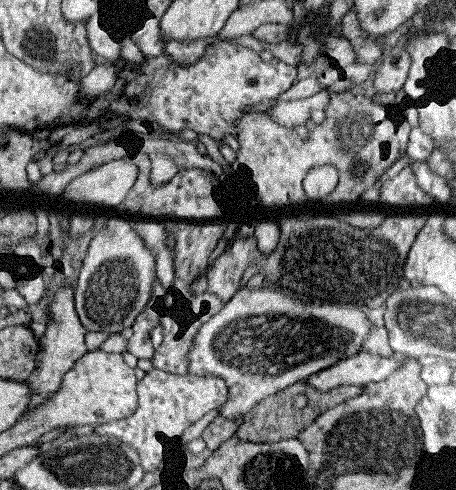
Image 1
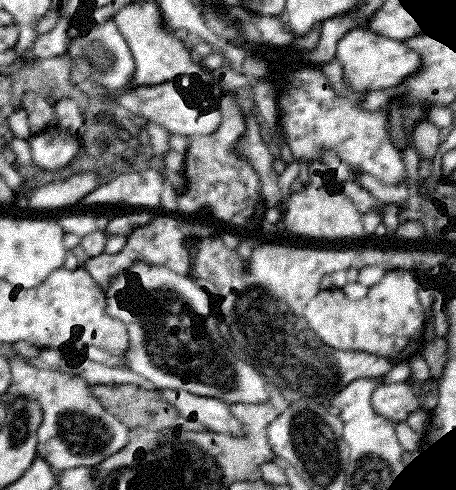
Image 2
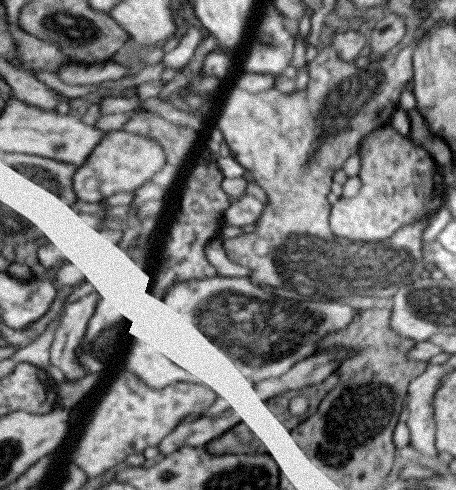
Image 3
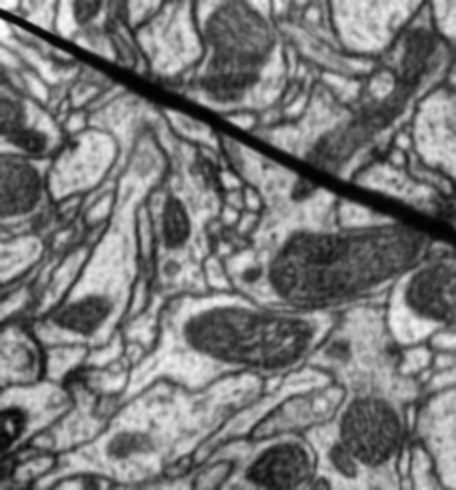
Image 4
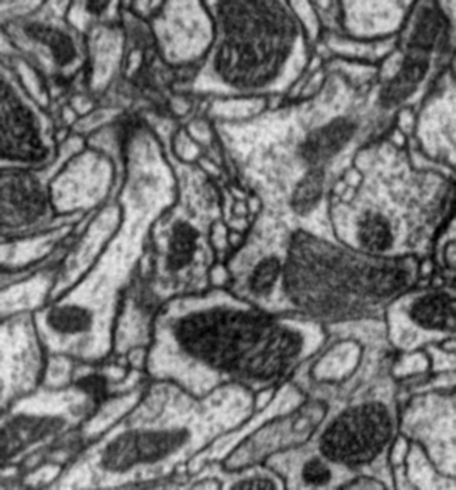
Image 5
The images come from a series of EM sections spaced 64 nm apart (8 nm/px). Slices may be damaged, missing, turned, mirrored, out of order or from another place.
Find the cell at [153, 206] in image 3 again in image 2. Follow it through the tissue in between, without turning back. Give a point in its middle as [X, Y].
[175, 162]

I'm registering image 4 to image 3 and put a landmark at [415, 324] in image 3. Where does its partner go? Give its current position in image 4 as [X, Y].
[413, 321]

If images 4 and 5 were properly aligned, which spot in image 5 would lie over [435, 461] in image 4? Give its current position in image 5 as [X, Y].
[435, 447]

